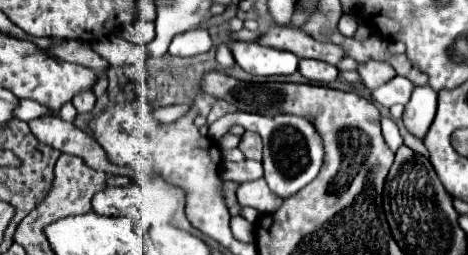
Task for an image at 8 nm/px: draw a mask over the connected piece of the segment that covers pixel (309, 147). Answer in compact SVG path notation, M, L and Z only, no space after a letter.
M235 111L235 113L223 115L213 125L209 125L209 137L219 141L233 125L241 125L243 129L261 135L265 181L275 195L287 199L287 197L295 195L297 191L301 191L307 183L311 183L317 177L321 163L323 163L323 141L309 119L297 117L297 115L267 117L267 115L257 115L257 113Z

